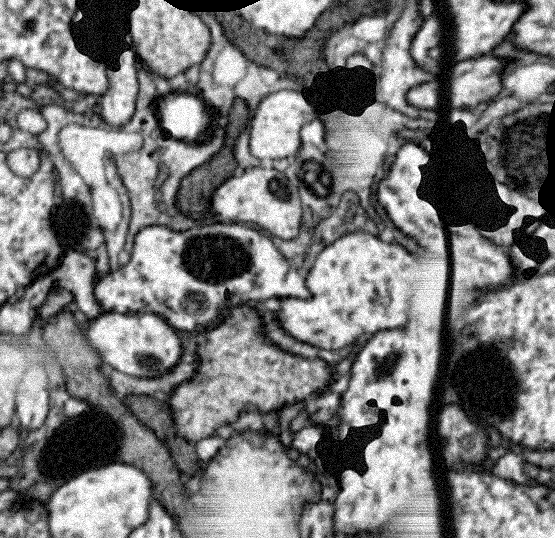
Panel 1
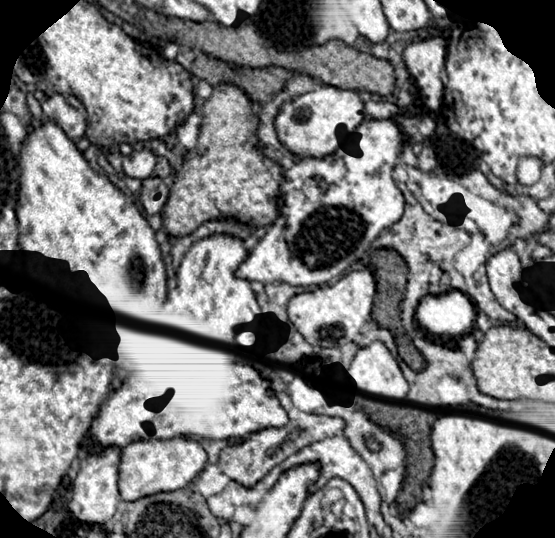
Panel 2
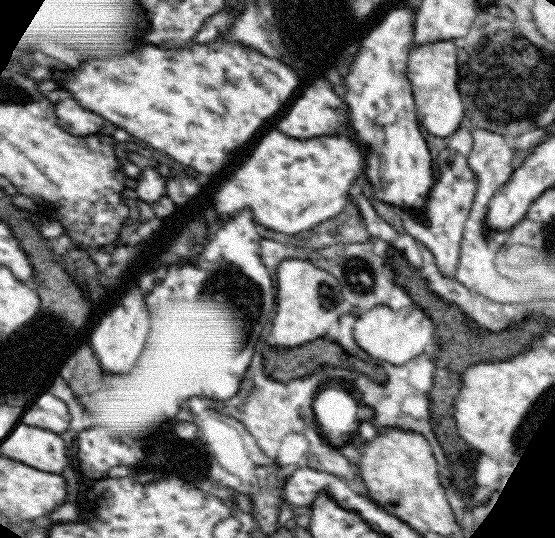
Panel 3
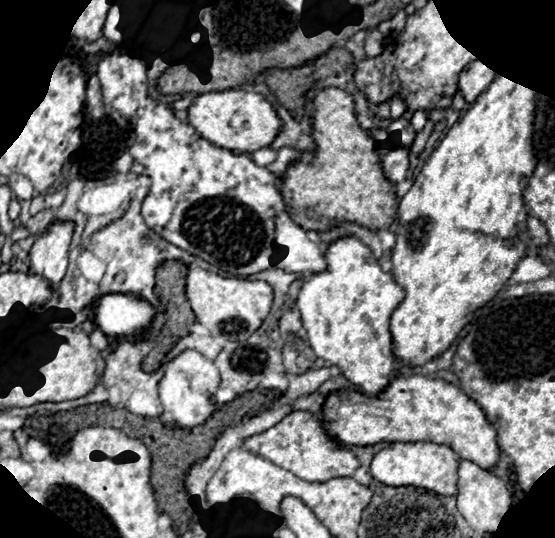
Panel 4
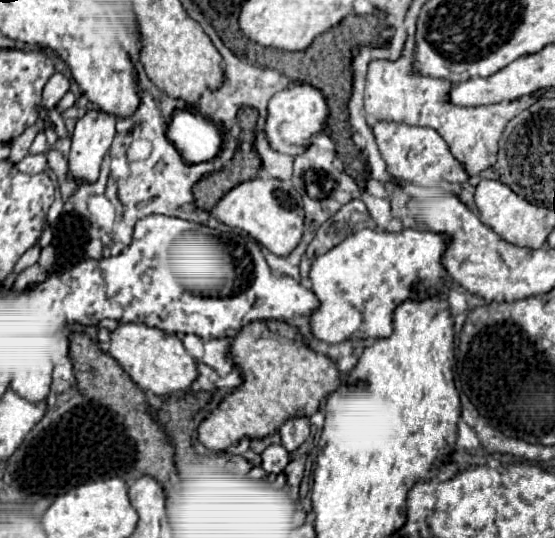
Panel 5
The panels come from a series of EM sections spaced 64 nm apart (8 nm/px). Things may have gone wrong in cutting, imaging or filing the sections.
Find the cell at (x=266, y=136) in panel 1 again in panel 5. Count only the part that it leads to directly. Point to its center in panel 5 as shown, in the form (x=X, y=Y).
(x=294, y=116)

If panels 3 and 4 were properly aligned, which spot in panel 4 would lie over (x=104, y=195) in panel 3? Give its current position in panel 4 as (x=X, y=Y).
(x=397, y=95)

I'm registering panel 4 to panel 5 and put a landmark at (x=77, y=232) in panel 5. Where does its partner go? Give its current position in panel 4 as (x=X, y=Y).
(x=103, y=166)

